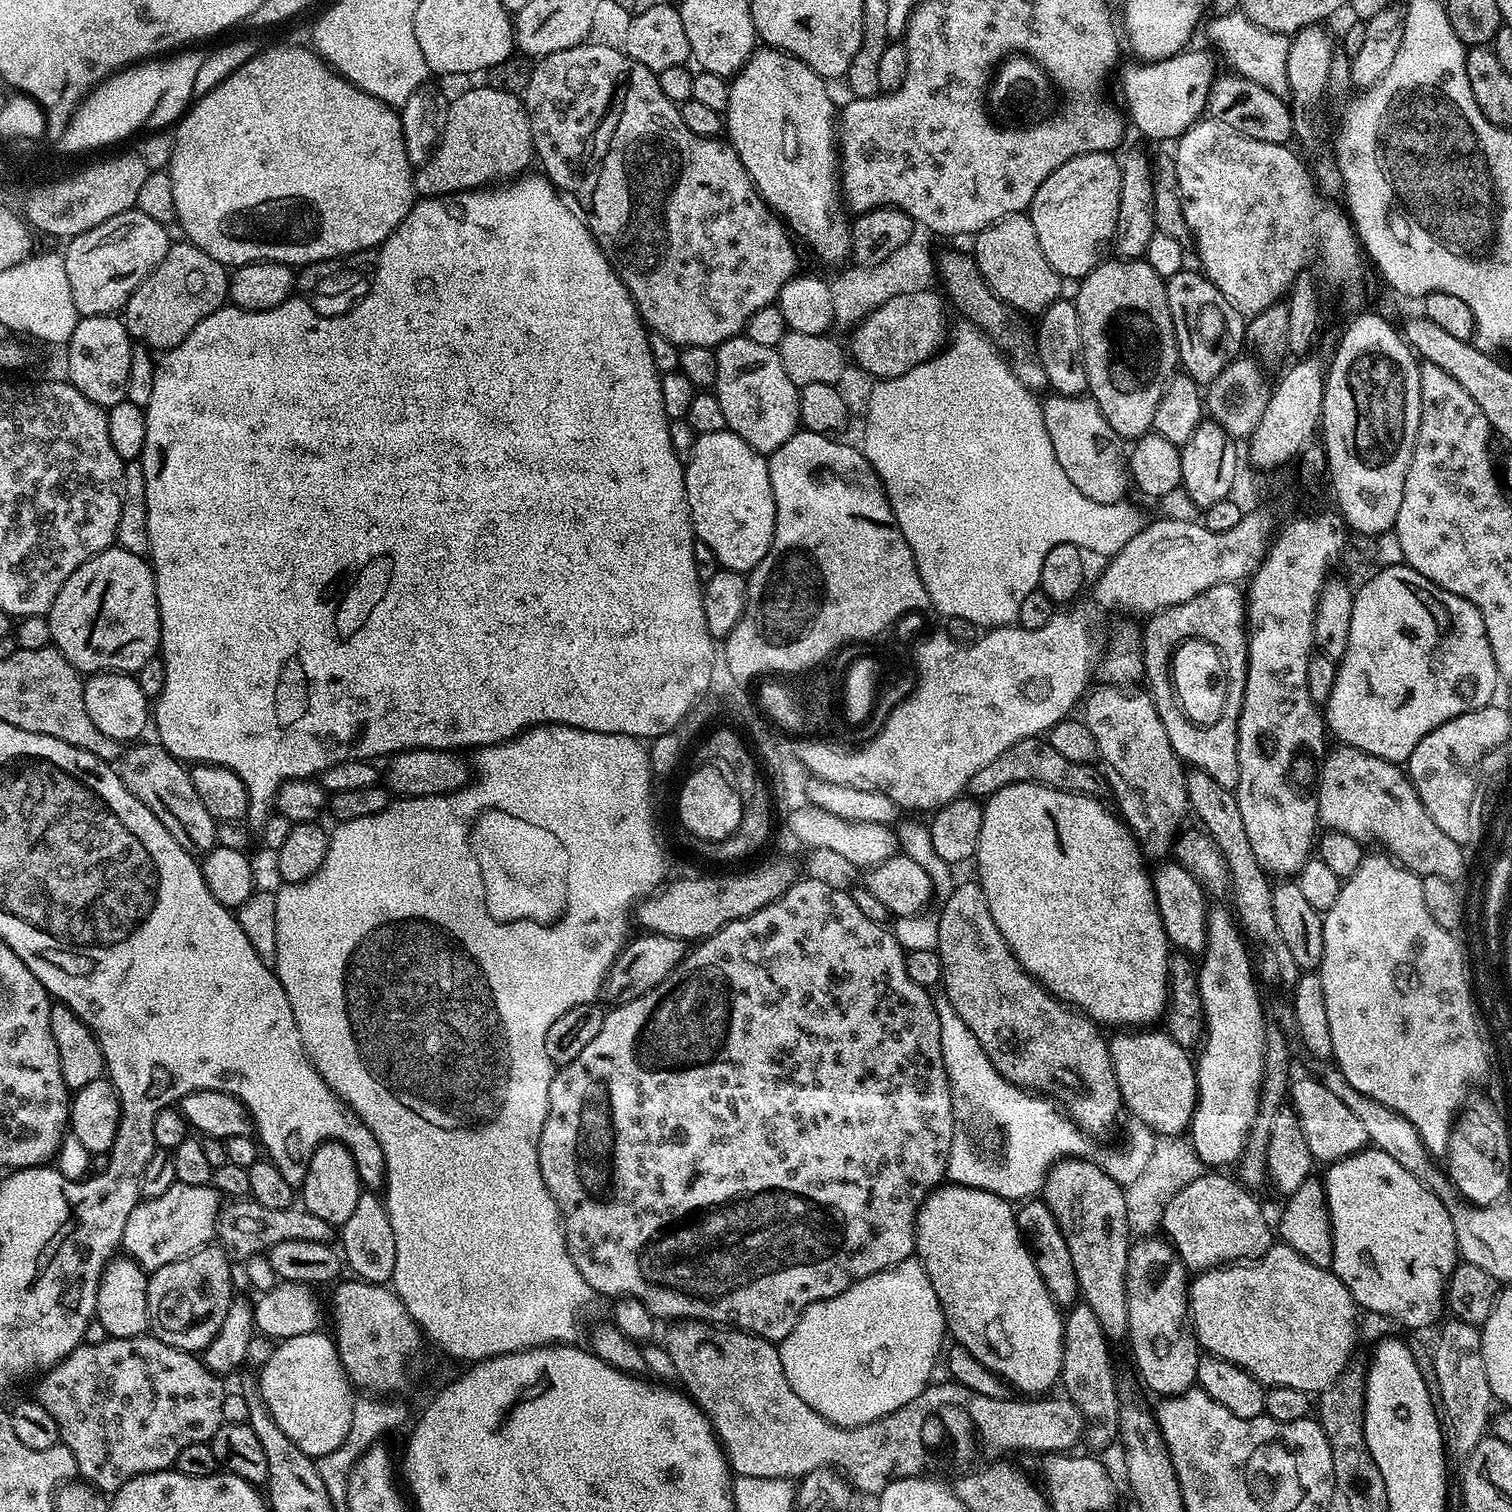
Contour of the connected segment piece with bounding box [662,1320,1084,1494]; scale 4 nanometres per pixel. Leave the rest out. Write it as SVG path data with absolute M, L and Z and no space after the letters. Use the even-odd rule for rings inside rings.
M677 1320L669 1323L667 1327L668 1329L664 1332L664 1339L662 1339L662 1345L666 1353L670 1356L671 1361L674 1362L679 1383L682 1382L685 1384L683 1387L686 1389L687 1395L691 1396L692 1401L708 1415L708 1420L711 1422L713 1430L716 1431L716 1439L720 1441L724 1454L728 1457L728 1467L736 1476L745 1476L746 1478L782 1478L783 1480L795 1481L797 1478L804 1477L810 1474L811 1471L818 1470L820 1467L836 1467L847 1477L851 1487L857 1493L872 1492L872 1494L879 1494L891 1480L895 1480L901 1476L919 1475L925 1471L923 1468L932 1468L935 1464L946 1463L947 1460L952 1464L957 1463L957 1473L971 1474L980 1471L982 1468L987 1468L989 1464L999 1461L1001 1458L1007 1457L1004 1456L1007 1452L1064 1454L1069 1450L1075 1449L1072 1447L1076 1443L1078 1445L1081 1443L1084 1434L1084 1419L1078 1410L1078 1406L1074 1406L1074 1402L1063 1395L1060 1395L1061 1397L1056 1396L1053 1400L1044 1400L1048 1398L1012 1400L1013 1398L1001 1398L999 1396L986 1398L986 1394L978 1394L974 1390L970 1390L966 1386L955 1382L947 1382L948 1384L929 1383L928 1387L922 1390L922 1394L918 1394L918 1398L906 1402L906 1406L902 1406L898 1410L894 1410L874 1422L859 1424L857 1428L837 1428L836 1425L819 1416L813 1408L806 1406L806 1402L802 1402L802 1398L798 1398L798 1394L794 1394L794 1390L790 1386L790 1382L786 1382L786 1374L782 1370L782 1358L780 1357L779 1347L773 1341L755 1336L753 1332L742 1332L739 1328L731 1326L713 1326L703 1320ZM931 1428L932 1433L928 1437L924 1437L924 1432L930 1431Z

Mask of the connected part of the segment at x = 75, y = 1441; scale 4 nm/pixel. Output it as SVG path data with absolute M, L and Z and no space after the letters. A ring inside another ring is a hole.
M151 1334L134 1338L114 1336L97 1344L82 1342L39 1380L34 1393L36 1403L50 1410L61 1441L74 1454L77 1473L105 1494L114 1494L135 1476L171 1469L185 1446L209 1443L224 1423L223 1379L211 1372L197 1353L170 1346Z

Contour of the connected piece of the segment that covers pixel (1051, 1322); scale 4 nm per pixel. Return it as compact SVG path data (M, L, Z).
M944 1182L932 1188L916 1212L916 1251L938 1294L951 1339L1009 1385L1026 1394L1044 1394L1060 1379L1064 1353L1064 1321L1036 1269L1029 1245L1020 1235L1016 1208L998 1194Z

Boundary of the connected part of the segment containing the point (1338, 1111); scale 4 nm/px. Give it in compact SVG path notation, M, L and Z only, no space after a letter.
M1293 1079L1290 1084L1290 1103L1300 1119L1302 1134L1306 1134L1306 1146L1310 1146L1313 1161L1335 1162L1369 1147L1368 1135L1362 1122L1358 1122L1357 1115L1337 1095L1326 1090L1319 1079Z

